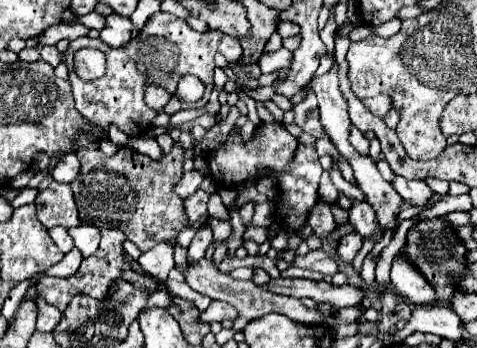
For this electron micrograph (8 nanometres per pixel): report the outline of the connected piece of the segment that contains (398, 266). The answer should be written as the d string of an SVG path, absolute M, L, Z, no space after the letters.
M400 253L394 257L392 263L392 287L412 305L436 305L436 295L434 289L428 285L428 281L424 281L424 277L420 277L420 273L416 273L416 269L404 265L404 261L400 261Z

